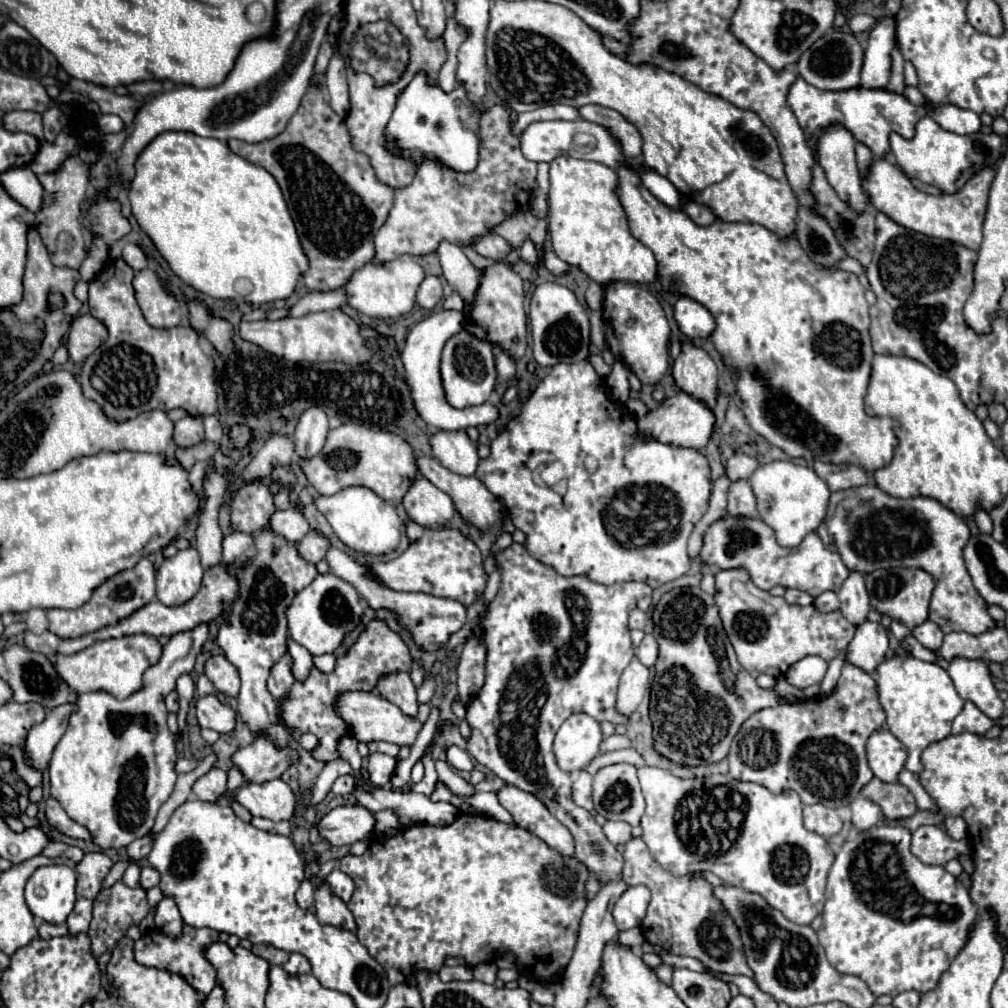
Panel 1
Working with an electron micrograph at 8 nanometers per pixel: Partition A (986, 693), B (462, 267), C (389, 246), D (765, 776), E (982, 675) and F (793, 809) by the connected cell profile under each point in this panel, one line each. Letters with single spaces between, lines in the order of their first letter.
A E
B
C
D
F

